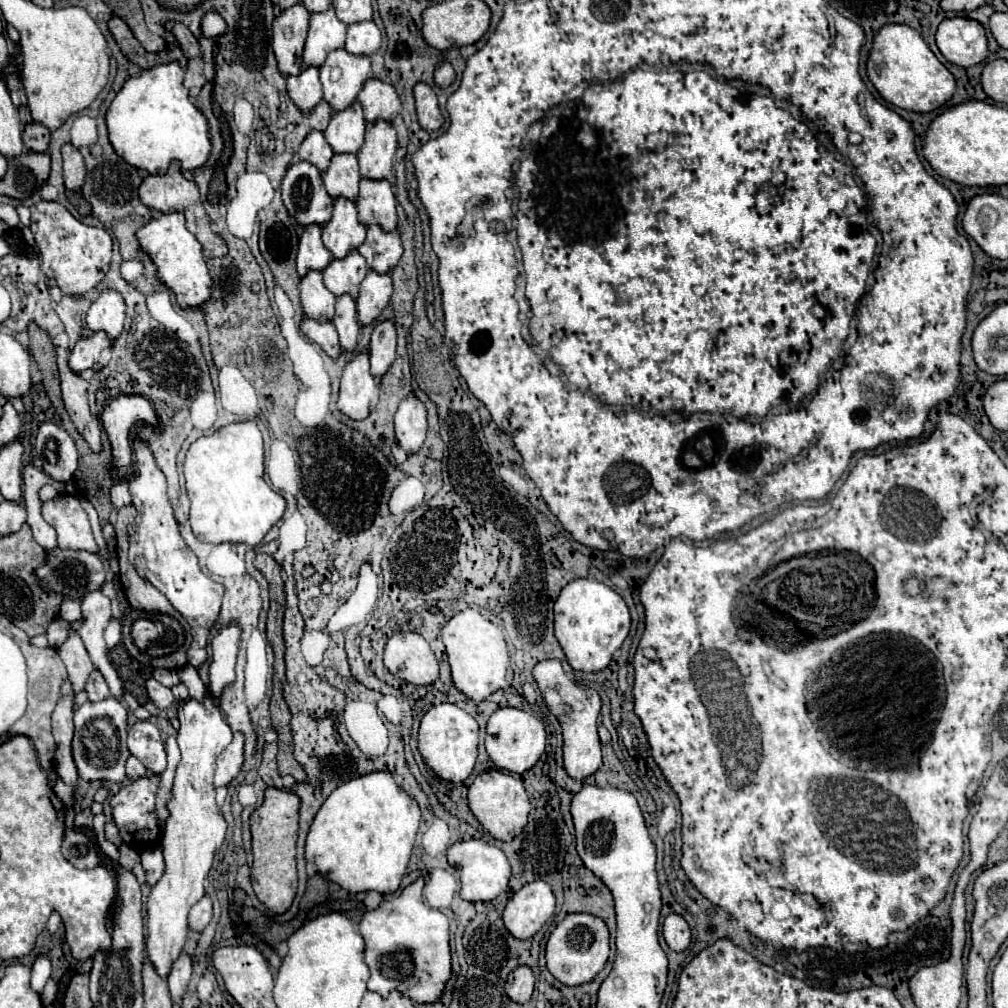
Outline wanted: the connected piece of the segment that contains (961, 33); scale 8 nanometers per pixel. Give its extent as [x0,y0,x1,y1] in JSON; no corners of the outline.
[935,17,989,67]

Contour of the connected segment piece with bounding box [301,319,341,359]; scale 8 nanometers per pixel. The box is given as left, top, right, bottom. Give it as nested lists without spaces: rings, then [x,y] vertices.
[[[303,319],[301,333],[313,343],[317,343],[331,359],[339,357],[341,347],[339,347],[339,339],[337,339],[337,331],[333,323],[319,323],[315,319]]]

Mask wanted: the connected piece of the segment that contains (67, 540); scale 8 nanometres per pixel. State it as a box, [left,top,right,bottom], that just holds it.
[43,493,99,553]

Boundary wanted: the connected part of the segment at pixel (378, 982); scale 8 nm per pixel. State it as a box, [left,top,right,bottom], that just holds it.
[359,877,451,1003]

